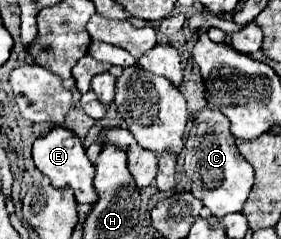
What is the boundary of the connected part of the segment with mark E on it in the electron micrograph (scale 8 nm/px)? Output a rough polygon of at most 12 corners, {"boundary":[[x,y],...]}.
{"boundary":[[62,126],[36,138],[36,168],[92,204],[94,166]]}

